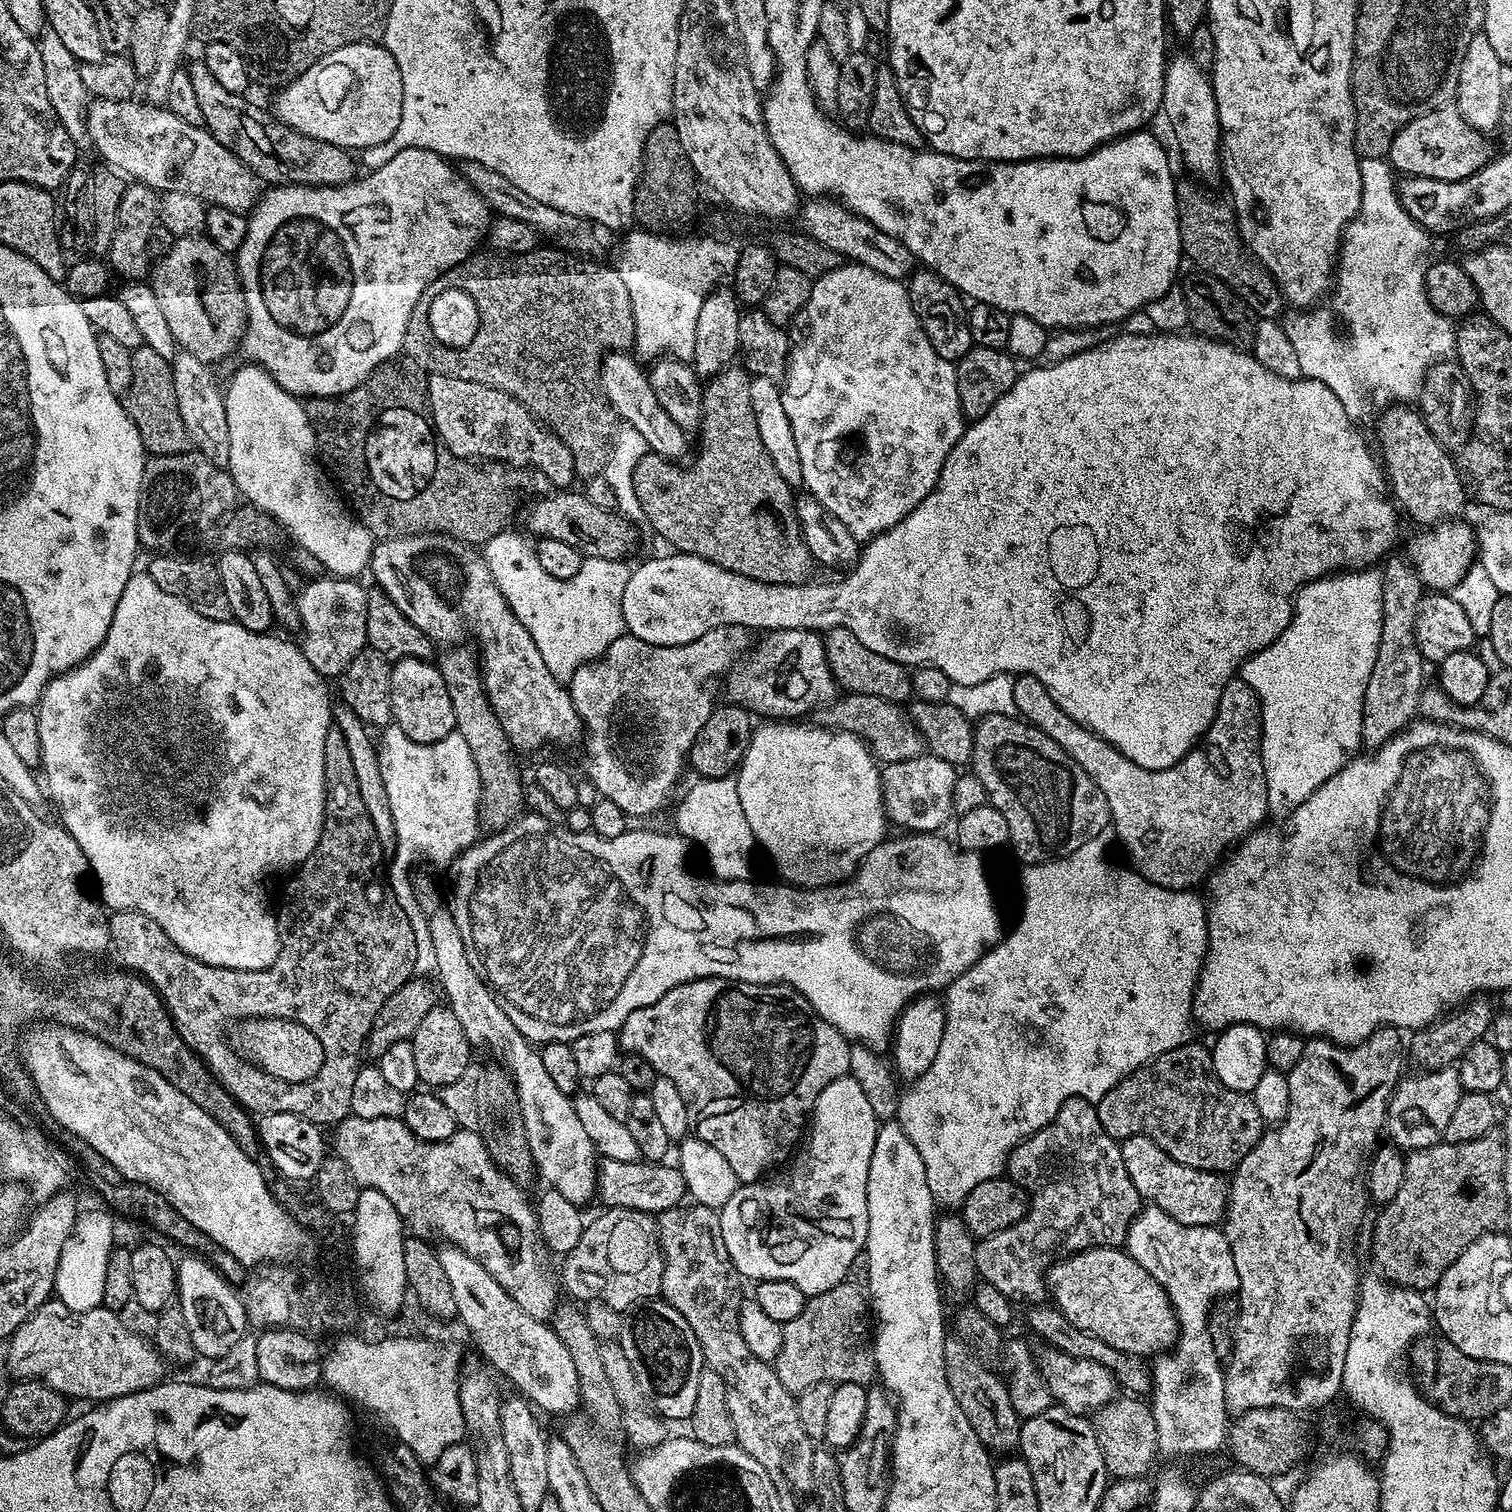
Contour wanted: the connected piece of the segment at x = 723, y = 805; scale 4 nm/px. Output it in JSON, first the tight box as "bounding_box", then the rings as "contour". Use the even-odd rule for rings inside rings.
{"bounding_box":[676,778,753,881],"contour":[[[732,778],[701,779],[684,796],[684,802],[676,814],[679,835],[685,841],[693,840],[708,855],[711,875],[717,881],[749,879],[752,864],[753,834],[742,802],[739,801],[737,781]]]}

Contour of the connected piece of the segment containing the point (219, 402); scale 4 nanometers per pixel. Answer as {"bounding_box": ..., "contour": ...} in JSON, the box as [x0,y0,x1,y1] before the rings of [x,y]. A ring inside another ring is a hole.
{"bounding_box":[172,351,230,467],"contour":[[[177,351],[172,373],[175,378],[175,394],[178,398],[179,413],[186,426],[189,439],[195,449],[207,457],[212,464],[228,467],[230,460],[229,426],[223,393],[214,382],[211,365],[190,351]]]}

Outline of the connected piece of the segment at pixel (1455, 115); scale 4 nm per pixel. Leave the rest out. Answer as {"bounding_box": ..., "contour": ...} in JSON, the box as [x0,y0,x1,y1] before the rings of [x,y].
{"bounding_box":[1387,106,1494,180],"contour":[[[1445,106],[1422,118],[1414,118],[1394,138],[1387,159],[1393,169],[1404,176],[1425,176],[1435,180],[1461,180],[1473,176],[1493,159],[1494,151],[1488,145],[1485,133],[1467,124],[1459,107]]]}

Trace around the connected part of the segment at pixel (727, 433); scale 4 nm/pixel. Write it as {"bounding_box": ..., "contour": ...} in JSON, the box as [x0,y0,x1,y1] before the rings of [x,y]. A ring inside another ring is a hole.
{"bounding_box":[632,366,814,586],"contour":[[[729,366],[703,385],[708,408],[724,408],[724,420],[708,420],[708,468],[704,468],[704,476],[708,476],[708,488],[700,488],[700,484],[696,484],[696,476],[692,476],[692,488],[688,488],[688,484],[684,484],[684,476],[676,472],[680,464],[655,454],[644,455],[636,461],[636,468],[632,472],[633,486],[644,508],[647,523],[652,523],[653,530],[668,539],[672,547],[669,549],[685,556],[697,556],[709,564],[722,565],[723,571],[733,572],[746,580],[777,586],[800,586],[805,583],[808,571],[814,568],[814,561],[804,535],[800,533],[800,524],[796,521],[793,493],[778,474],[766,446],[762,444],[751,405],[752,379],[747,368]],[[727,552],[732,556],[744,557],[725,562],[724,555]]]}

